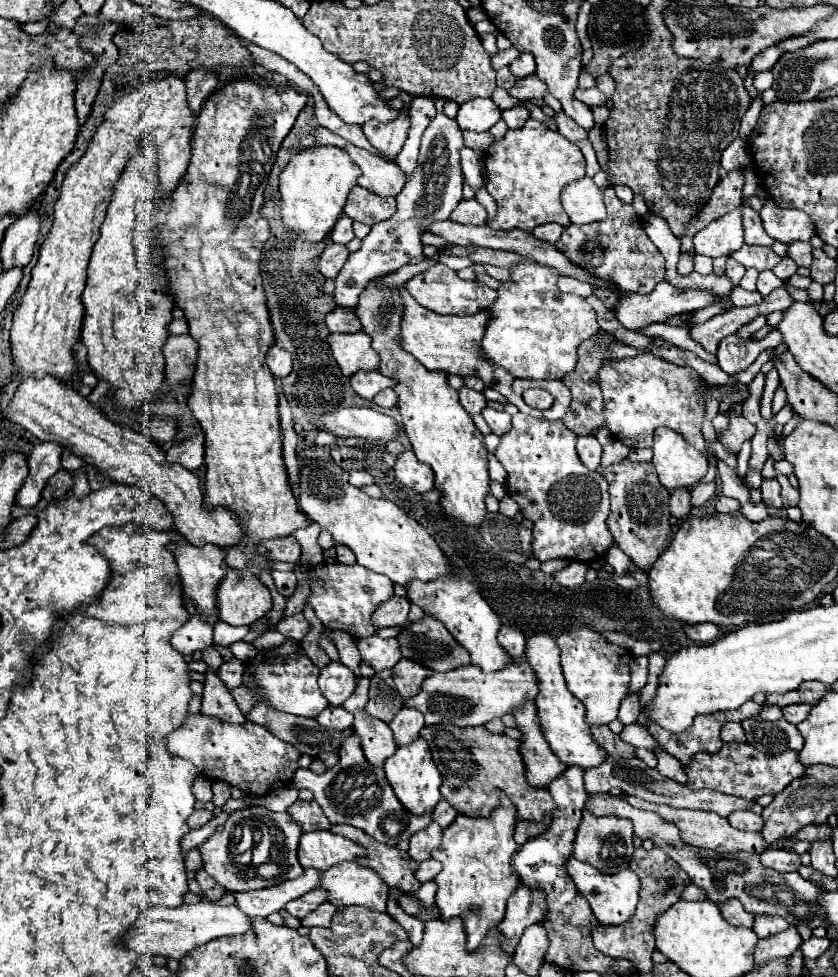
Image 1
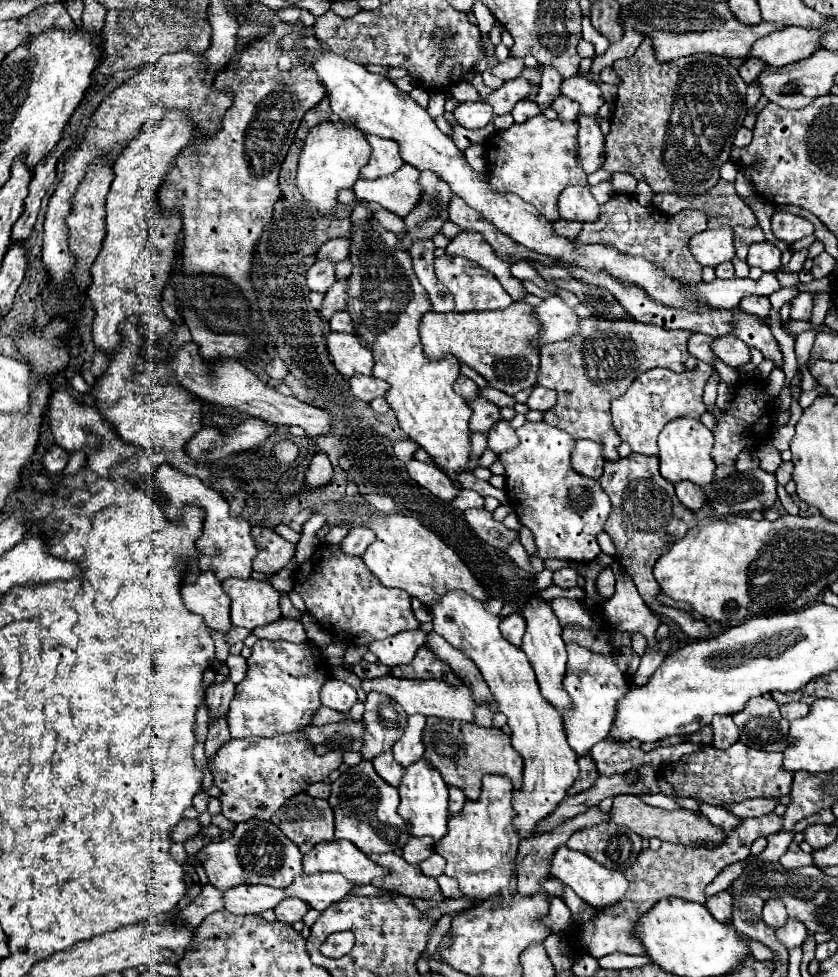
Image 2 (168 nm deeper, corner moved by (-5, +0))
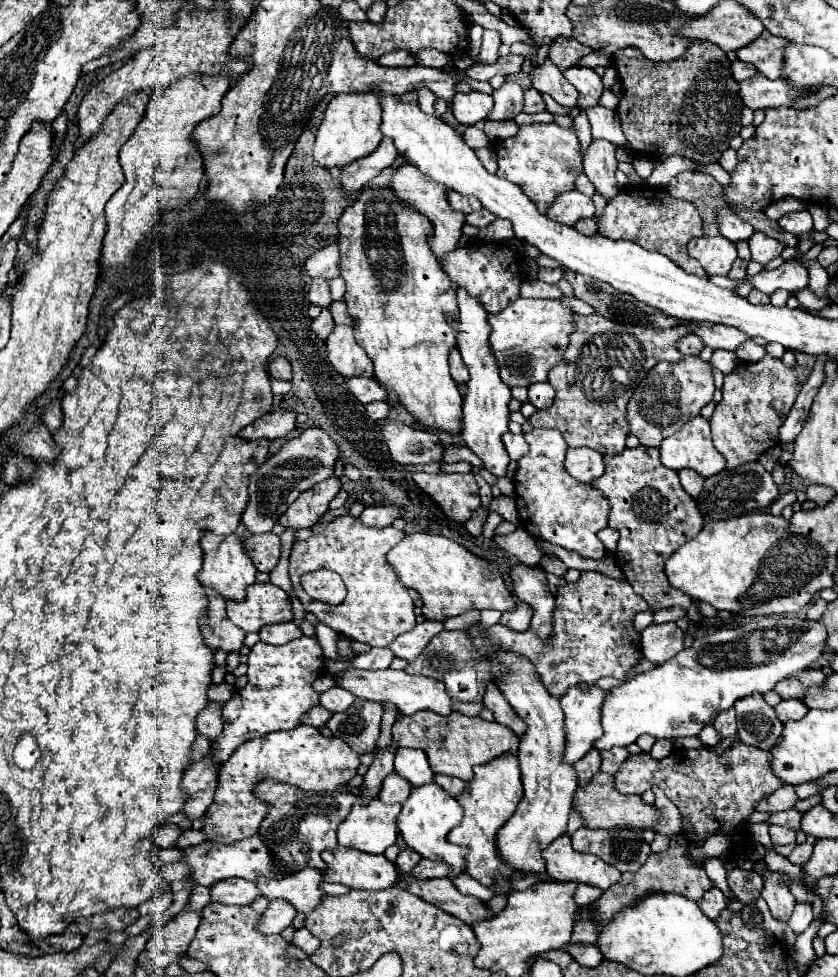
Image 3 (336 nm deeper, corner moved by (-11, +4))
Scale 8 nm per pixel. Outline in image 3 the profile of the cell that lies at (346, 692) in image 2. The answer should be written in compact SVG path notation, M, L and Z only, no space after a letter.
M330 688L324 694L320 694L320 704L328 712L346 712L346 708L354 702L354 696L350 692L342 692L342 688Z

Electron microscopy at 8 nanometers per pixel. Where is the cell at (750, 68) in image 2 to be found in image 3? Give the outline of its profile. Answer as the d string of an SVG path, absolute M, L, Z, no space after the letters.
M734 60L730 66L730 72L736 82L742 82L746 78L752 78L756 74L756 68L752 68L752 64L742 64L740 60Z

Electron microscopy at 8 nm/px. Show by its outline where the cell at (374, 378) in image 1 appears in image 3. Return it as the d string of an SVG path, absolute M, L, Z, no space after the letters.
M348 378L346 386L360 404L386 400L386 390L374 378Z

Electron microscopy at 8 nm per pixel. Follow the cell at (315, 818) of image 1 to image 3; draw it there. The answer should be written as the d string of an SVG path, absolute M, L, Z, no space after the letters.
M272 778L258 782L254 794L268 806L268 814L262 820L258 834L272 852L276 864L282 864L282 878L288 872L298 872L308 866L324 872L326 862L322 860L322 852L334 850L338 846L336 830L340 822L348 816L350 808L356 804L356 796L352 792L300 790Z

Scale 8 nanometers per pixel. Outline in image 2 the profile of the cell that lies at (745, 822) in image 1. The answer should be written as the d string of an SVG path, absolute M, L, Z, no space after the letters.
M766 814L760 818L744 818L740 824L728 834L728 844L722 844L716 850L700 850L700 848L684 848L682 844L662 842L658 850L642 850L636 864L632 864L624 874L630 880L630 890L616 908L608 908L608 912L600 912L596 920L584 924L580 930L580 942L588 954L594 958L602 958L606 954L624 952L624 954L646 954L644 944L638 936L634 936L634 928L638 920L660 900L660 898L682 898L690 902L706 902L704 888L718 876L718 872L734 862L742 862L750 856L750 846L760 836L770 836L780 830L780 816Z

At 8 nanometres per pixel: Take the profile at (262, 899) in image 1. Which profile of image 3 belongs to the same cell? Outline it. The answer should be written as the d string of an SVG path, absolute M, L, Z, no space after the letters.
M220 880L218 884L210 886L210 900L220 904L236 904L248 906L254 898L258 898L258 888L250 880Z

